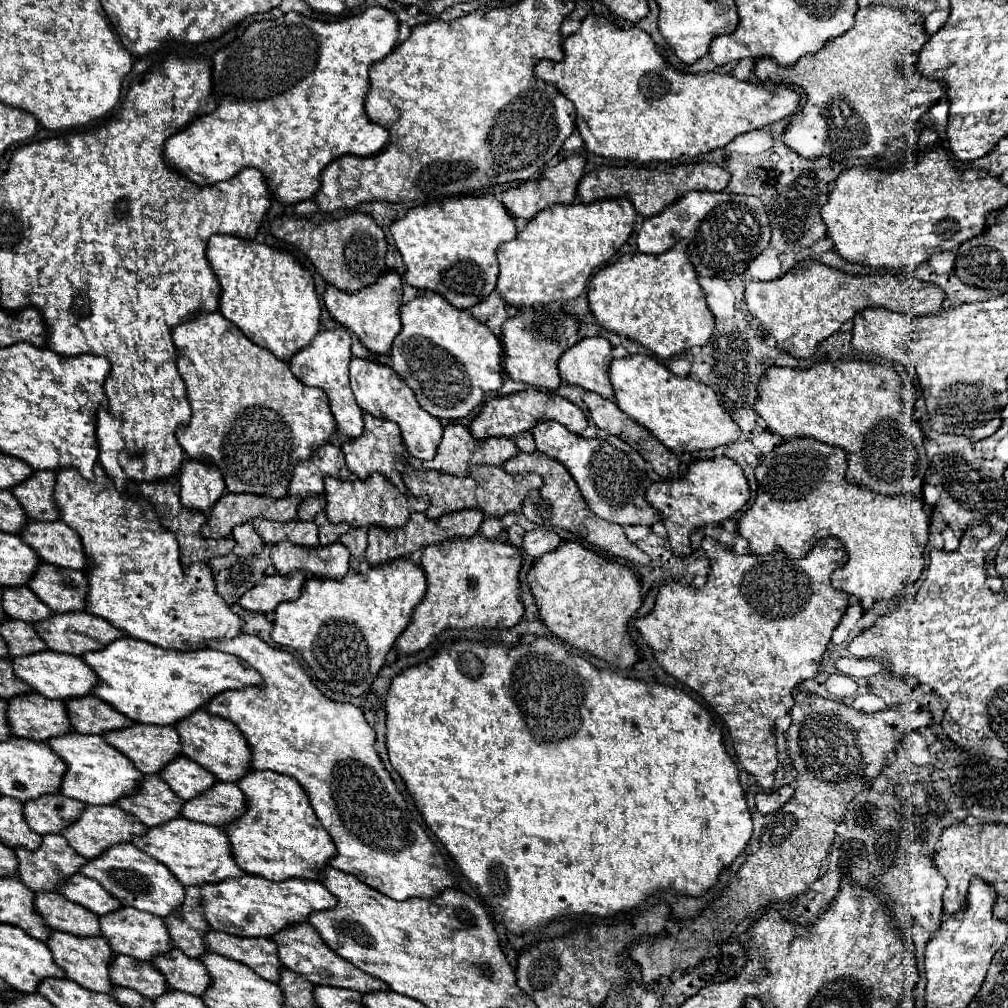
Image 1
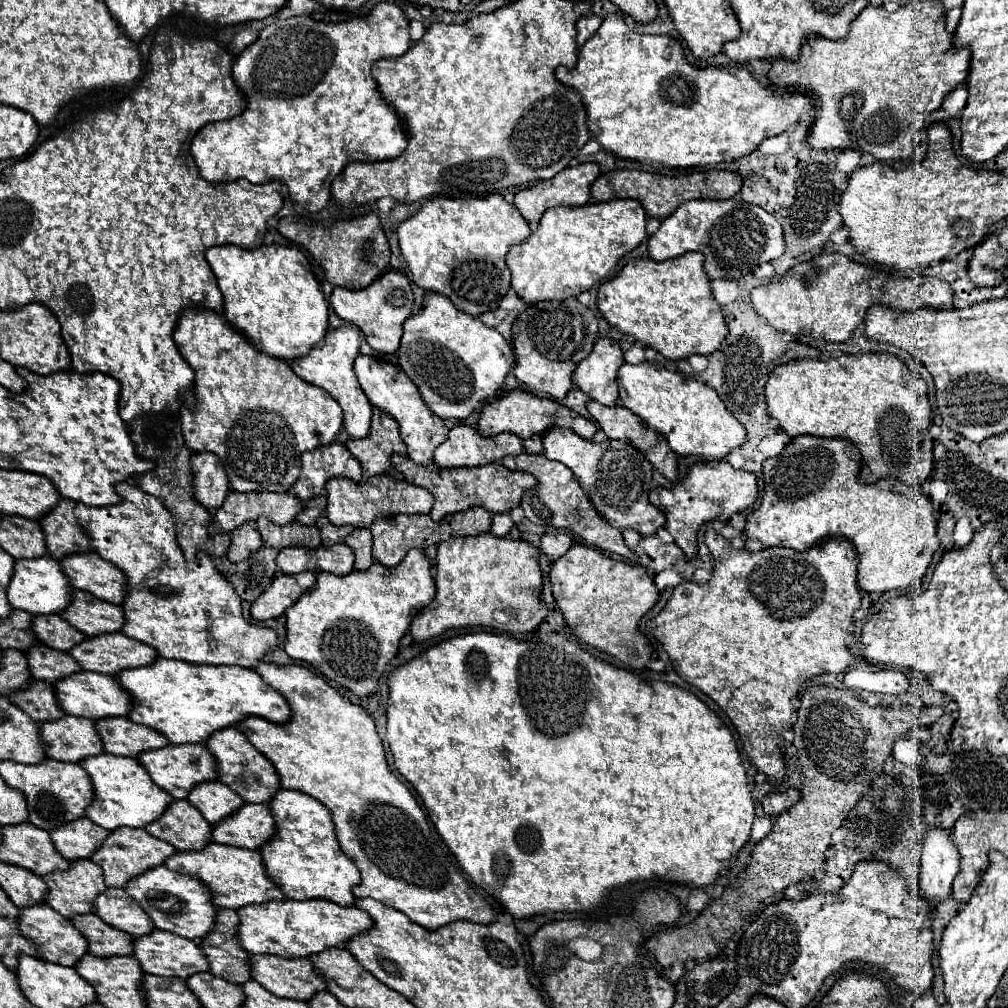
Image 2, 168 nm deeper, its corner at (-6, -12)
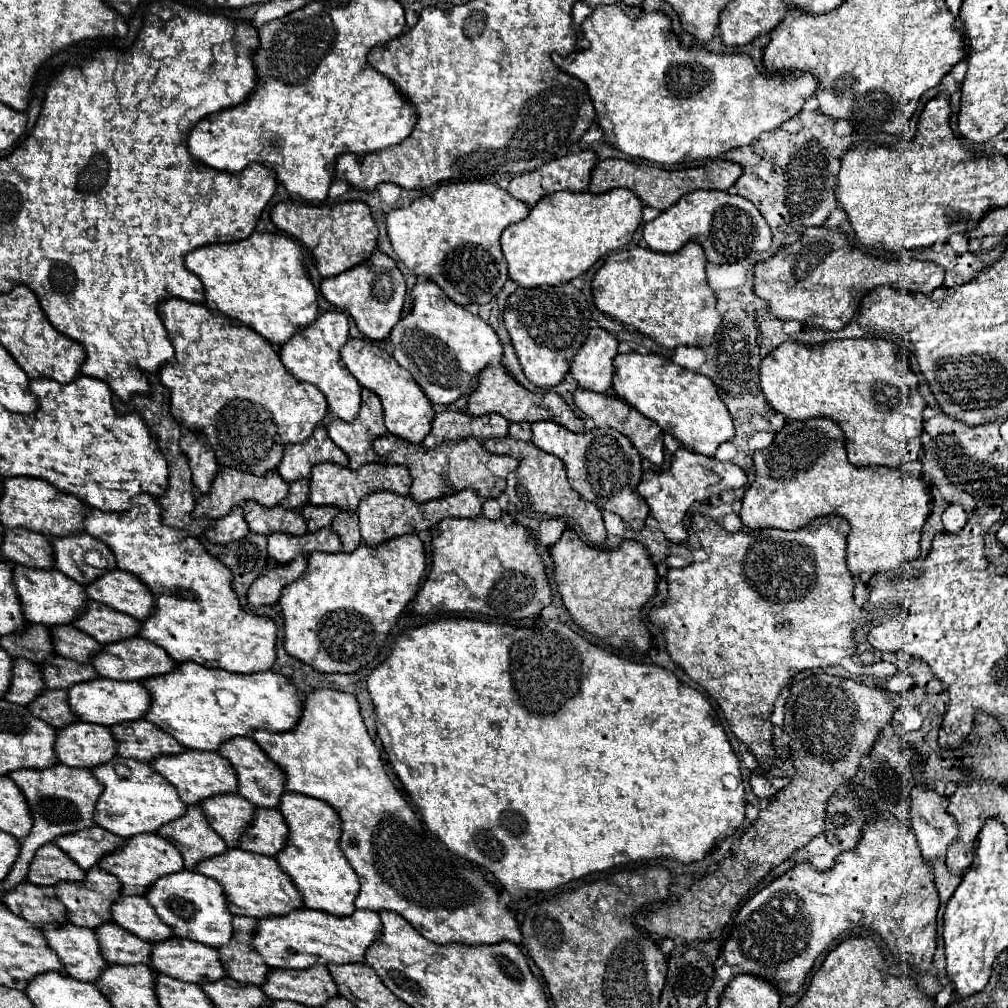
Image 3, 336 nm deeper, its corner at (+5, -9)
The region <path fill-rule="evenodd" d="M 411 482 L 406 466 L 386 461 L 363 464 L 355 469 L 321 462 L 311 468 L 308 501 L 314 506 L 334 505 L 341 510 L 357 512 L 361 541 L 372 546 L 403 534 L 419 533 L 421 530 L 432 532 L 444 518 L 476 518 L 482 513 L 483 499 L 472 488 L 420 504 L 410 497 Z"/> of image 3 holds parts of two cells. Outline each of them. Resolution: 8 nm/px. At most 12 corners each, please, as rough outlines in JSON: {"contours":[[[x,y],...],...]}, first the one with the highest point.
{"contours":[[[406,466],[311,468],[308,501],[357,512],[373,492],[410,496]],[[468,488],[423,504],[380,491],[358,503],[361,541],[376,546],[444,518],[476,518]]]}

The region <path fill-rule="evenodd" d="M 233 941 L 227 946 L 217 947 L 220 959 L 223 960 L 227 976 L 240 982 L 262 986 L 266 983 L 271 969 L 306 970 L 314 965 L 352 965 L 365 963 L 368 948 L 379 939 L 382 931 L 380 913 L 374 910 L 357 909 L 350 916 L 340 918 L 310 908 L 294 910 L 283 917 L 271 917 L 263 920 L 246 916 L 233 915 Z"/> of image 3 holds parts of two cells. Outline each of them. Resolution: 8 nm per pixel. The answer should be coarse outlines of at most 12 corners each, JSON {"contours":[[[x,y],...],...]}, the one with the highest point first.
{"contours":[[[310,908],[257,921],[271,969],[365,963],[380,913]],[[233,915],[233,941],[217,947],[227,976],[262,986],[270,966],[253,946],[257,920]]]}

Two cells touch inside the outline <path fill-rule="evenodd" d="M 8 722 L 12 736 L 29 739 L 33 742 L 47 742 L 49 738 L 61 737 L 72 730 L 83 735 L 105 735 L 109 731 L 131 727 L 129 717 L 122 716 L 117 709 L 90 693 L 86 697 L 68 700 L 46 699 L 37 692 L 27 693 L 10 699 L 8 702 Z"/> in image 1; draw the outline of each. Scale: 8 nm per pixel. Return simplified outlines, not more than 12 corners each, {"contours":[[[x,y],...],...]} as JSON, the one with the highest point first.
{"contours":[[[9,700],[12,736],[47,742],[72,731],[64,700]],[[90,693],[64,700],[72,730],[105,735],[129,717]]]}

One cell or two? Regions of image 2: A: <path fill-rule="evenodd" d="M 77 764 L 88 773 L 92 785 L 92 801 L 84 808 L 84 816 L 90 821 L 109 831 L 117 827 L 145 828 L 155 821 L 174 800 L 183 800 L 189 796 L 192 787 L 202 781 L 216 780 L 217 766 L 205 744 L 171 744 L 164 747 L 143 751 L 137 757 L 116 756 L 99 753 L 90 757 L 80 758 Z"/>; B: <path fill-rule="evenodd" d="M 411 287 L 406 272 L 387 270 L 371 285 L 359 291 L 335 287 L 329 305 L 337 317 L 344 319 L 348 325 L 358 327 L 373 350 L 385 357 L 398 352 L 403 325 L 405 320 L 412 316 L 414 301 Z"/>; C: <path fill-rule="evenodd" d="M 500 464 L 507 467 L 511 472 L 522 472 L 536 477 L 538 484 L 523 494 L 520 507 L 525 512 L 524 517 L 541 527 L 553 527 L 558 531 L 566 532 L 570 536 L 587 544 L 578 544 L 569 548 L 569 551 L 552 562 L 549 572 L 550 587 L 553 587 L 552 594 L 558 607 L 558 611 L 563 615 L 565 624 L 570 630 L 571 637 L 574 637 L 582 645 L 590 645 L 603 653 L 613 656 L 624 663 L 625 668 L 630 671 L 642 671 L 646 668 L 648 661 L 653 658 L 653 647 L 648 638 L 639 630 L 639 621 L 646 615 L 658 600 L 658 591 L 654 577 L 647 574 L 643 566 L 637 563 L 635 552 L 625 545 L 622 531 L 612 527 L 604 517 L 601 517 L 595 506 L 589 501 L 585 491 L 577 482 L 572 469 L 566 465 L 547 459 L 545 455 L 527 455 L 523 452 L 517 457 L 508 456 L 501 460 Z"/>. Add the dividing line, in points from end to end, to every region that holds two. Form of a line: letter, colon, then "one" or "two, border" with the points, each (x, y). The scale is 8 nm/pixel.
A: two, border (136, 758), (148, 776), (174, 799)
B: one
C: two, border (586, 546), (589, 545), (625, 561), (637, 564)

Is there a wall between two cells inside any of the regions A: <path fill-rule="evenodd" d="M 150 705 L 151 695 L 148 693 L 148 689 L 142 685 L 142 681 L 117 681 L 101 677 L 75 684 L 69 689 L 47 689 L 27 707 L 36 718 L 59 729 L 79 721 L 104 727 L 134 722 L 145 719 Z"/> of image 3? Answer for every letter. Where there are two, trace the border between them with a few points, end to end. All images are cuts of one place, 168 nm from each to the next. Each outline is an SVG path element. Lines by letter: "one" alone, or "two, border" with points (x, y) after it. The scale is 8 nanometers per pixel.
A: two, border (68, 689), (69, 707), (80, 720)

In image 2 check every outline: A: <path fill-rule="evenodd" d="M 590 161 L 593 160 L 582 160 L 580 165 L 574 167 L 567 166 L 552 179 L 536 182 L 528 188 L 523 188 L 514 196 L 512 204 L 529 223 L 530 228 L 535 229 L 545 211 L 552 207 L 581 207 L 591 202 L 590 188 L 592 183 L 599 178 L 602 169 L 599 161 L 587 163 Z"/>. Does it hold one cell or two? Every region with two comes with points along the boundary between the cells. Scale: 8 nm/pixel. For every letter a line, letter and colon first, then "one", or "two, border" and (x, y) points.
A: one

